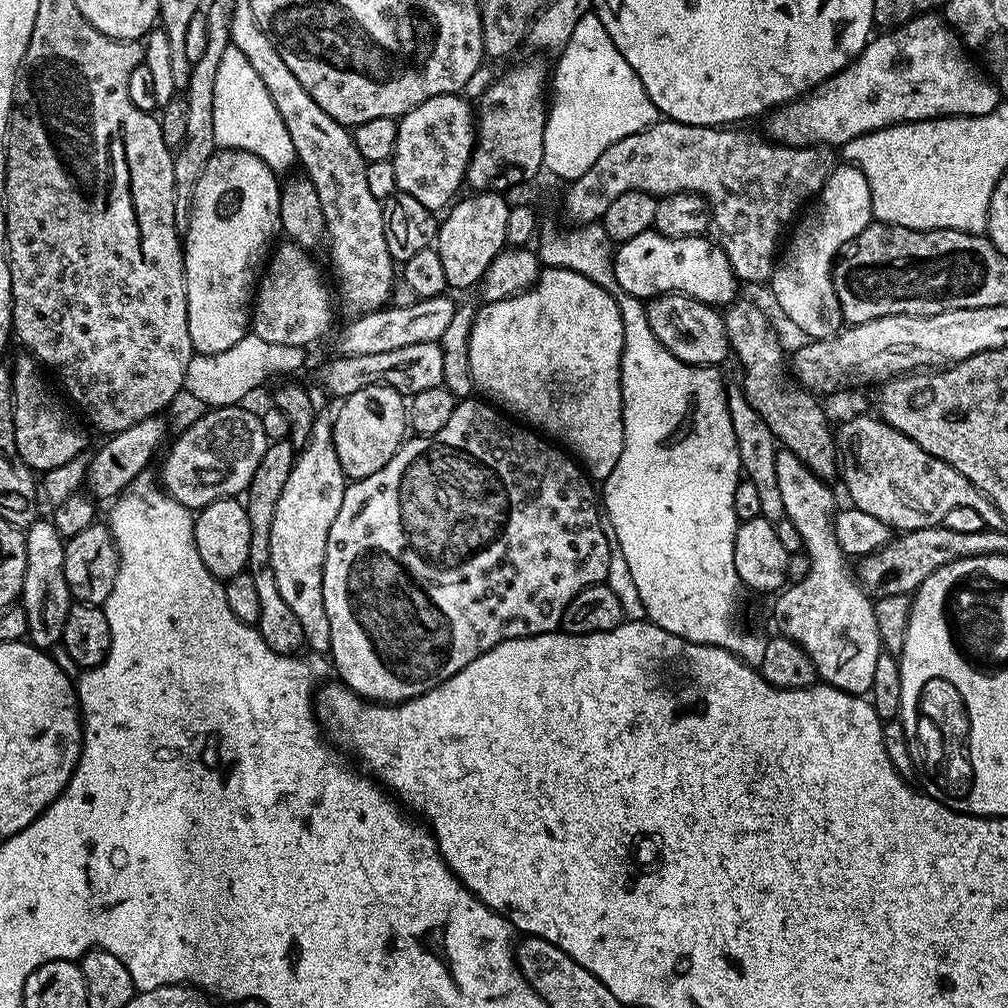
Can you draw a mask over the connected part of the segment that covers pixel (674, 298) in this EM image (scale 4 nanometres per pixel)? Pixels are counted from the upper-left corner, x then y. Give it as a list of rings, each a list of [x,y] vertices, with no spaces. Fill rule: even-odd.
[[[668,292],[665,296],[653,296],[646,307],[654,338],[658,338],[658,342],[666,346],[674,358],[687,364],[720,366],[730,356],[724,317],[713,305],[703,304],[692,296],[683,296],[681,292]]]

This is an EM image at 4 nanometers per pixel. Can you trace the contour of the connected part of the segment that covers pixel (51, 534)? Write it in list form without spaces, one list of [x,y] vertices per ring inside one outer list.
[[[38,518],[24,532],[26,573],[23,574],[21,605],[27,614],[28,640],[41,650],[50,650],[63,641],[66,616],[73,604],[65,576],[65,541],[53,523]]]

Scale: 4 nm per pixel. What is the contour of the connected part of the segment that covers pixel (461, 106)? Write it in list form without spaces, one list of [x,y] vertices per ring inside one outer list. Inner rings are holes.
[[[460,94],[435,96],[410,110],[398,120],[398,138],[391,162],[399,191],[418,198],[422,206],[439,213],[457,199],[460,184],[465,183],[472,149],[476,146],[477,117],[474,108]]]

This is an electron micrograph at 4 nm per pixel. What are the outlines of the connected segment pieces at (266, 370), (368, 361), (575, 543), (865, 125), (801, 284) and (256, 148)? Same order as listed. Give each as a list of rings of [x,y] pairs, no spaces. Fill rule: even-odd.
[[[249,332],[234,346],[216,355],[195,353],[186,368],[183,389],[186,394],[188,392],[206,404],[205,407],[235,407],[266,379],[276,374],[292,374],[298,371],[306,362],[306,353],[305,347],[263,341],[255,333]]]
[[[418,342],[414,346],[402,346],[398,350],[385,350],[382,354],[337,355],[336,360],[320,368],[320,384],[332,396],[343,398],[366,390],[366,386],[389,384],[406,398],[411,398],[422,390],[434,390],[443,384],[442,348],[438,342]]]
[[[480,398],[461,399],[456,405],[454,414],[450,414],[446,426],[442,426],[442,430],[438,430],[438,434],[430,434],[429,436],[413,435],[411,438],[405,439],[399,450],[394,454],[394,458],[390,458],[390,462],[386,462],[386,466],[382,466],[382,470],[370,474],[365,480],[351,481],[344,489],[342,510],[338,510],[338,518],[334,518],[334,526],[330,526],[330,538],[326,542],[326,562],[324,563],[324,577],[322,578],[322,598],[326,602],[326,618],[330,618],[330,646],[332,647],[330,664],[334,672],[340,675],[337,677],[347,688],[352,689],[359,696],[363,696],[364,699],[377,704],[401,704],[404,700],[426,694],[430,690],[434,690],[434,686],[438,686],[446,678],[458,674],[458,670],[462,670],[462,666],[474,662],[474,658],[486,654],[491,648],[502,642],[522,638],[523,636],[537,636],[538,634],[557,631],[562,622],[562,614],[566,610],[566,606],[570,606],[574,594],[578,594],[595,584],[605,583],[609,579],[608,567],[612,564],[612,556],[614,560],[614,548],[610,543],[605,521],[602,519],[601,509],[598,507],[597,489],[596,492],[592,489],[594,487],[593,481],[586,475],[583,467],[567,451],[561,450],[555,443],[549,442],[543,435],[533,431],[531,427],[509,418],[503,411],[493,407],[491,403],[485,402],[483,399],[480,399],[481,401],[476,399]]]
[[[931,11],[925,12],[923,16],[915,16],[898,28],[873,35],[862,51],[855,53],[852,63],[847,64],[838,75],[824,80],[800,99],[791,100],[789,104],[775,109],[767,117],[766,136],[769,141],[789,144],[795,148],[843,146],[859,136],[895,124],[910,124],[913,120],[939,120],[946,116],[988,116],[1000,103],[1000,89],[989,79],[985,69],[969,55],[960,37],[952,31],[943,15]]]
[[[844,162],[832,169],[820,195],[815,197],[814,203],[791,229],[783,245],[782,255],[772,271],[770,287],[785,318],[798,331],[805,332],[805,337],[829,340],[839,333],[845,323],[840,299],[834,290],[832,265],[836,263],[840,251],[851,240],[858,238],[858,234],[862,234],[862,230],[866,230],[866,226],[873,223],[873,220],[870,182],[866,182],[866,174],[862,174],[860,168]]]
[[[231,46],[226,50],[226,54],[222,54],[222,66],[218,66],[218,79],[214,82],[214,138],[217,149],[233,148],[254,154],[262,158],[266,166],[270,166],[277,174],[283,174],[298,160],[294,142],[290,140],[286,122],[282,122],[282,114],[278,114],[278,106],[274,106],[274,98],[270,96],[270,90],[266,90],[262,78],[258,76],[258,70],[250,66],[246,54]]]

